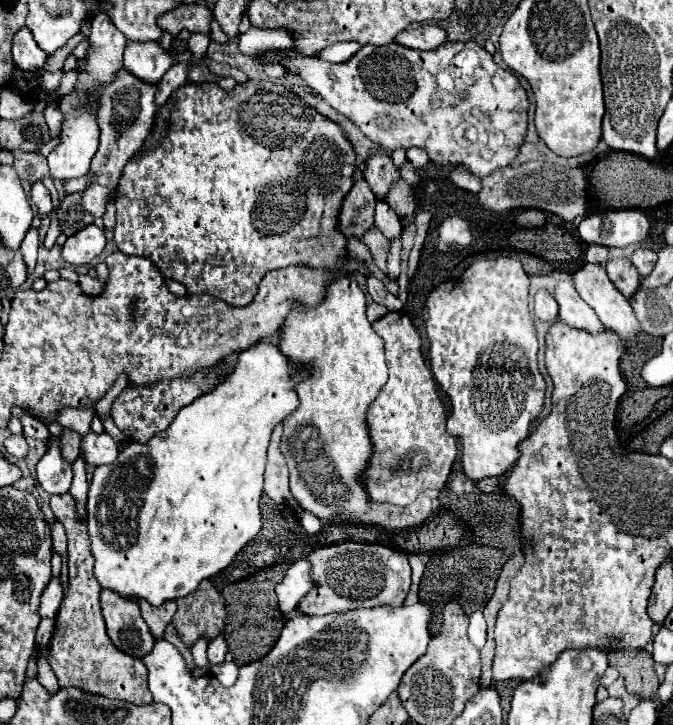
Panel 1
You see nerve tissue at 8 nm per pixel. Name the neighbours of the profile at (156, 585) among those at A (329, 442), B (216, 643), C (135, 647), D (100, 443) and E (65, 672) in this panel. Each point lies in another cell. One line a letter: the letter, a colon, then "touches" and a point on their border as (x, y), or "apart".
A: touches (296, 383)
B: apart
C: touches (119, 595)
D: touches (109, 463)
E: touches (92, 556)

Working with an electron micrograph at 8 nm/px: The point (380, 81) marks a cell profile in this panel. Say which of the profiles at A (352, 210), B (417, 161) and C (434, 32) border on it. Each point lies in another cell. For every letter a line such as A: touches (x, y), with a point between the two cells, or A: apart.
A: apart
B: touches (423, 149)
C: touches (418, 49)

